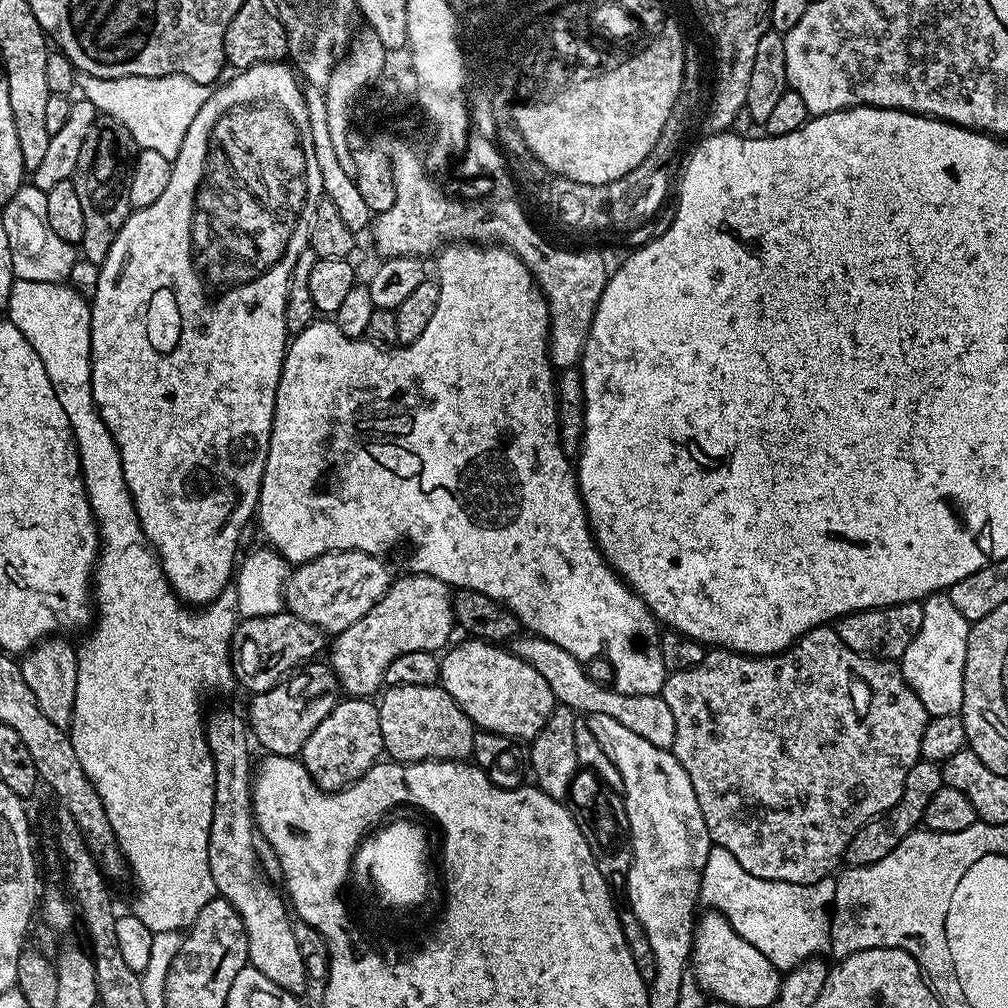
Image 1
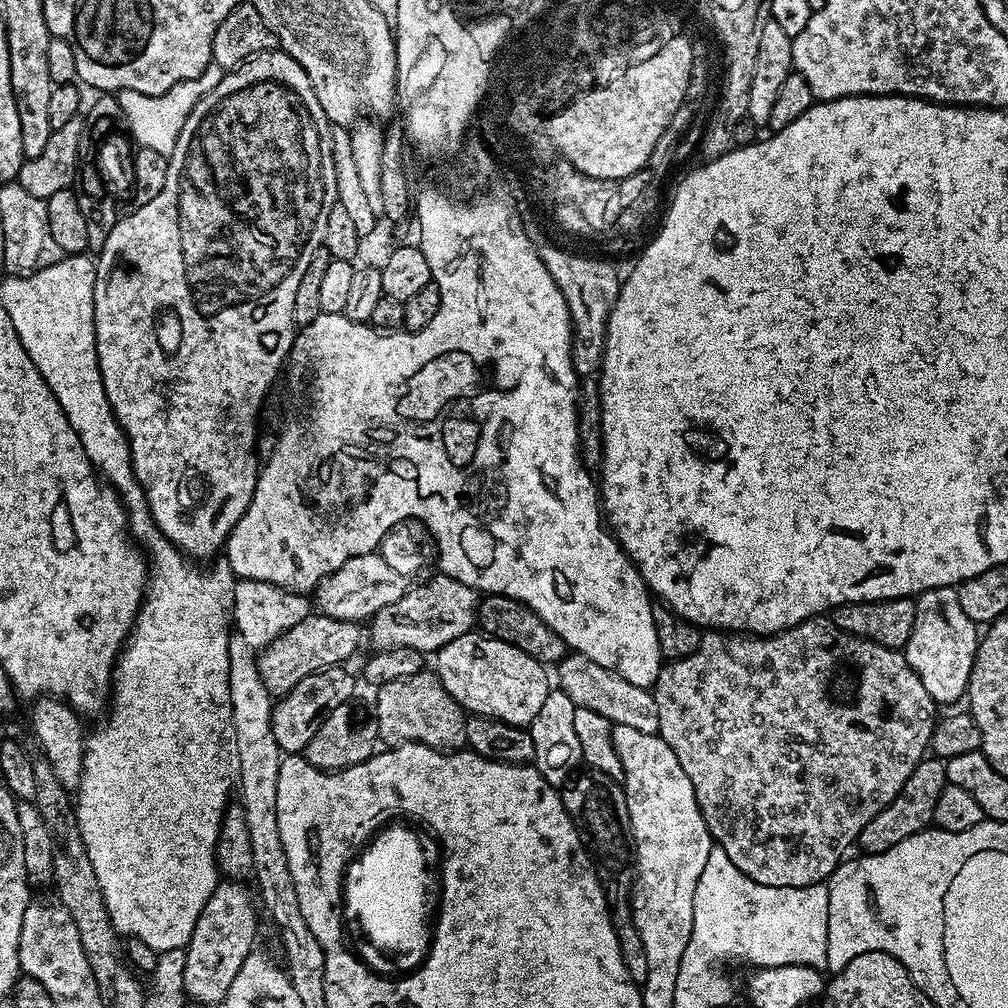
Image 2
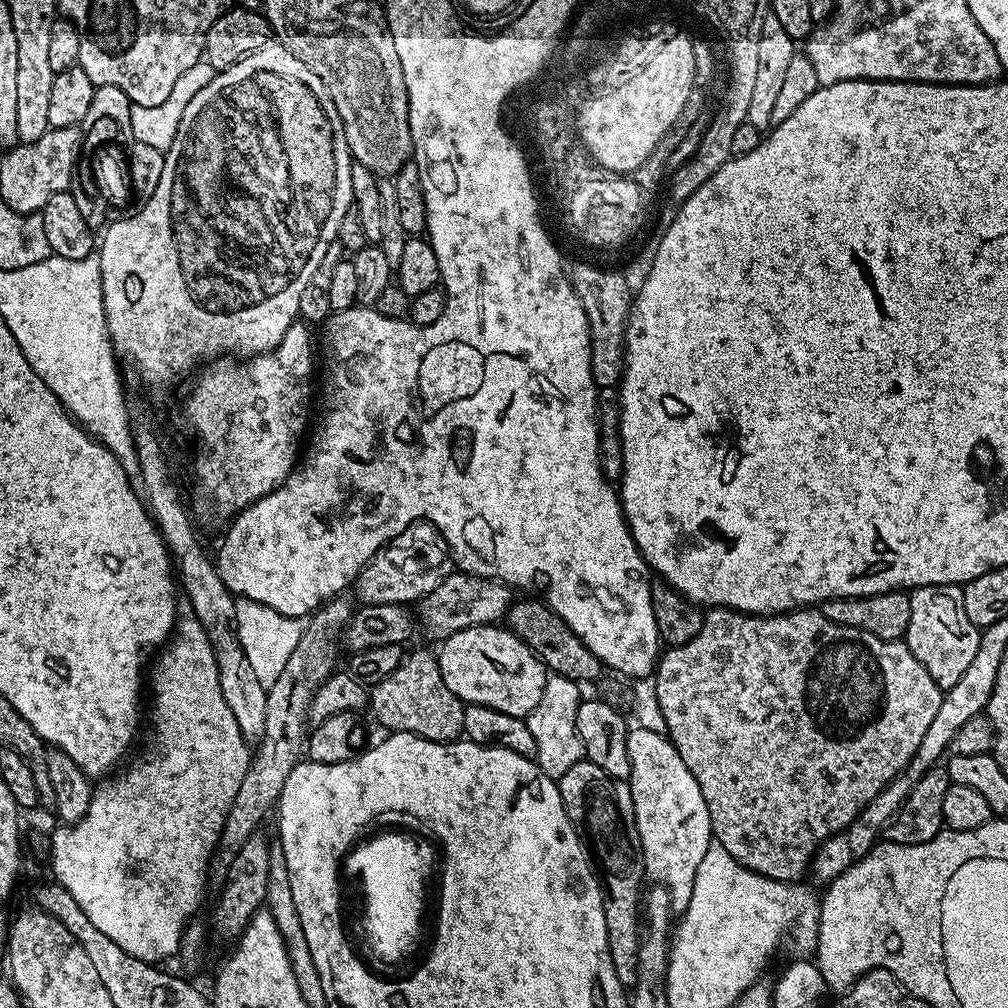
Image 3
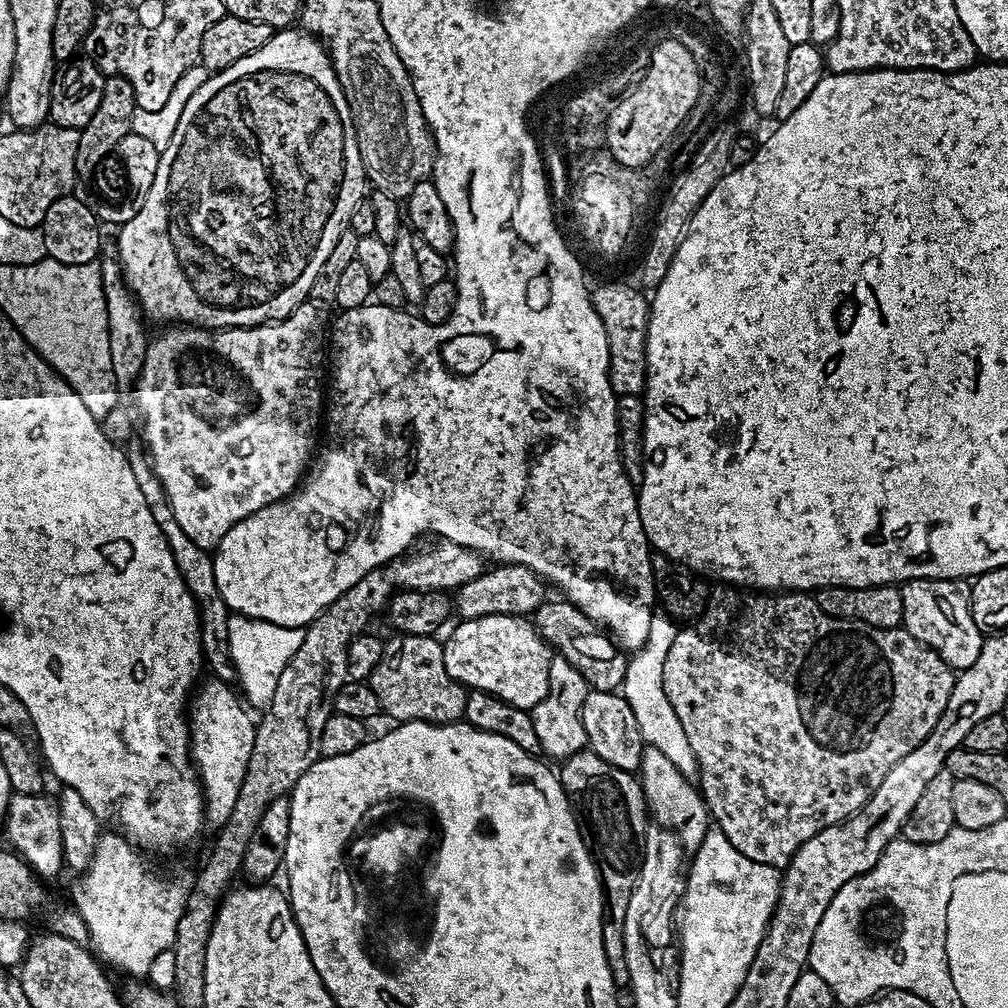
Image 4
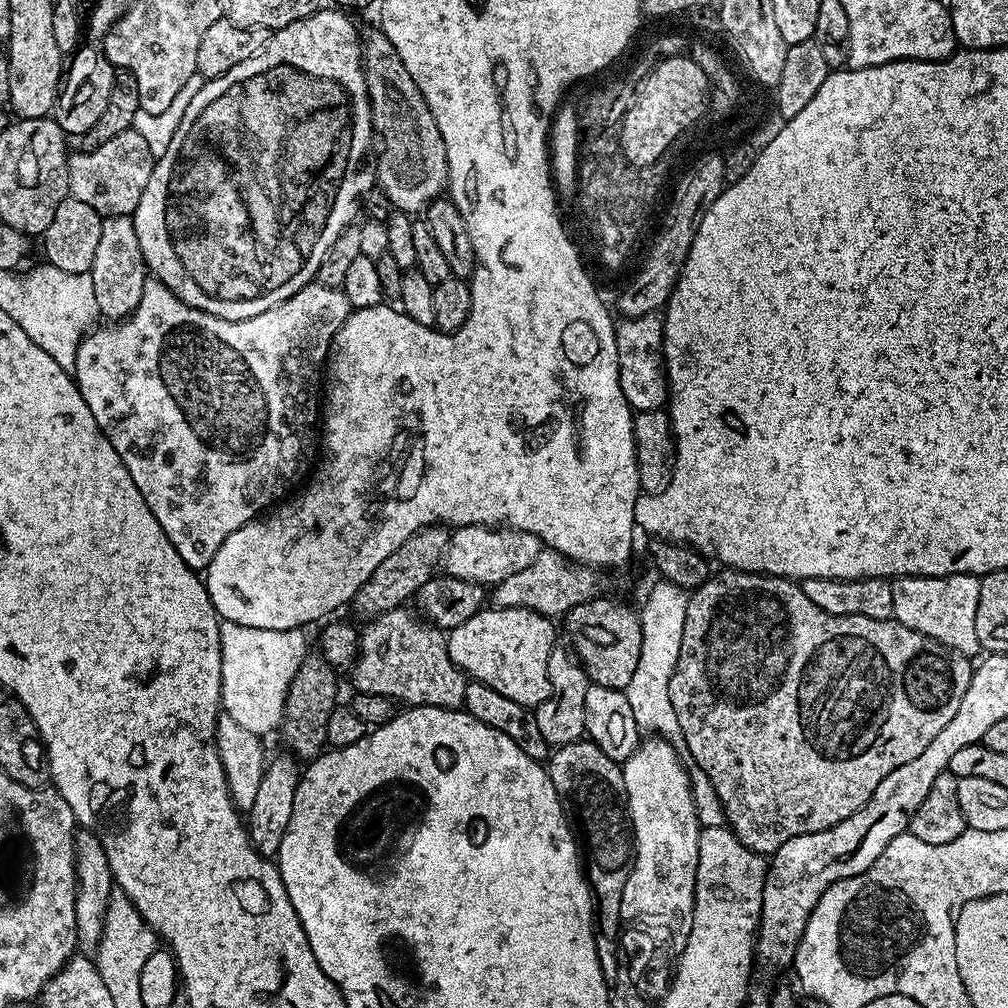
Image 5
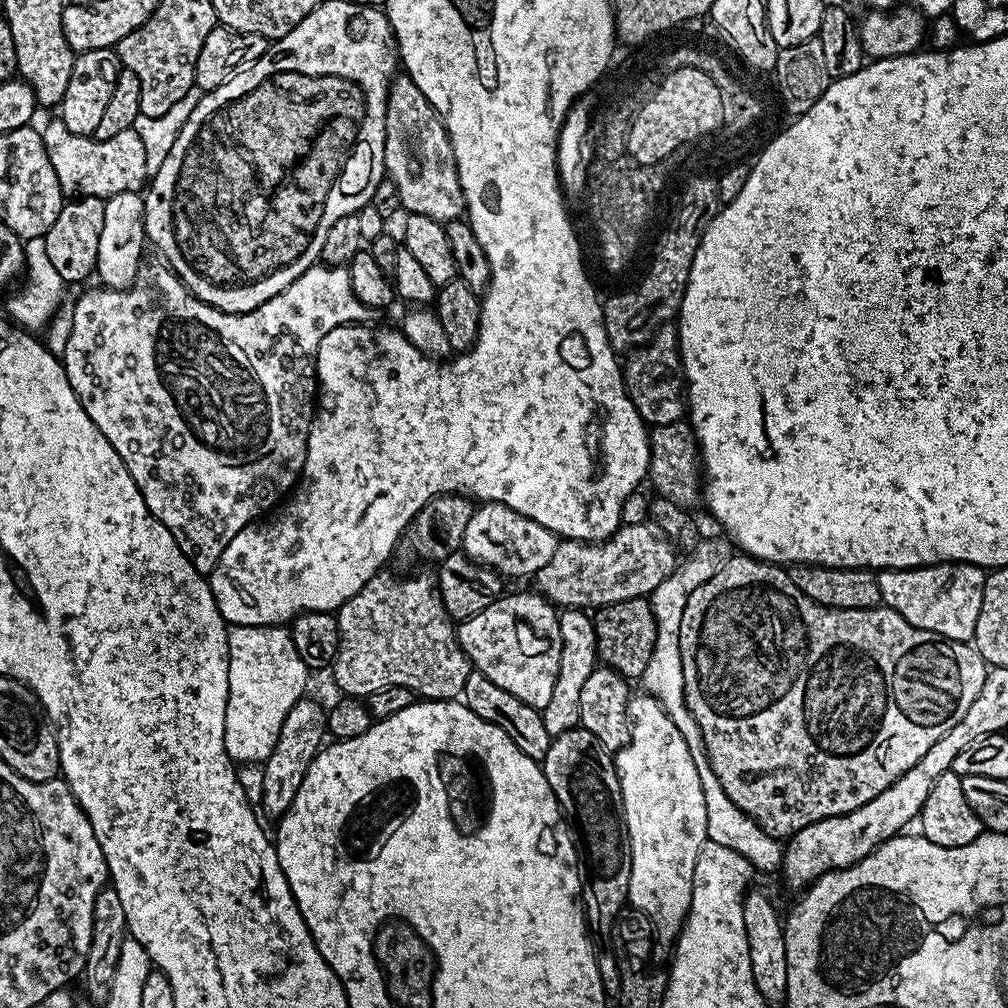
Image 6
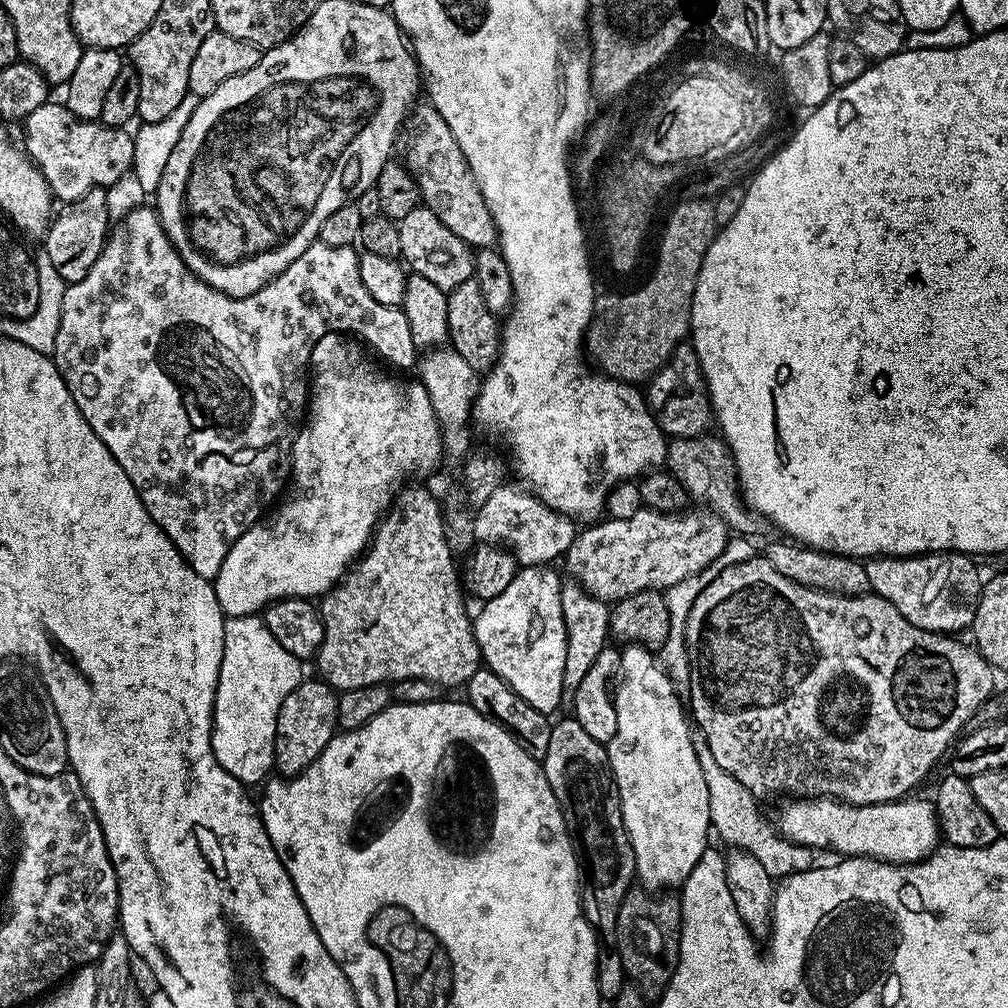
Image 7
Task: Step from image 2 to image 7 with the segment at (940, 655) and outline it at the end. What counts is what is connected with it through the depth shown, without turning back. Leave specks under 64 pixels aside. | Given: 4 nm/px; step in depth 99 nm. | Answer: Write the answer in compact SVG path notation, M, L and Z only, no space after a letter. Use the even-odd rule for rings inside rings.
M937 552L927 556L873 556L863 561L866 578L870 578L870 586L875 595L882 597L906 622L918 626L922 630L960 634L960 631L971 629L976 617L976 607L980 601L982 575L976 569L977 561L963 552Z

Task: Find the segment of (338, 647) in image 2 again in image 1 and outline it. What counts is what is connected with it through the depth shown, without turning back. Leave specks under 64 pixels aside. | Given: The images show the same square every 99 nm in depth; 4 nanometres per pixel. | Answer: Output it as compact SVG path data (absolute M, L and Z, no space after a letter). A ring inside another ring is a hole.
M282 610L273 616L249 616L237 623L230 653L232 675L235 683L241 684L248 694L268 692L301 666L315 661L323 648L325 651L325 633L306 622L303 615L296 613L295 616L288 611Z

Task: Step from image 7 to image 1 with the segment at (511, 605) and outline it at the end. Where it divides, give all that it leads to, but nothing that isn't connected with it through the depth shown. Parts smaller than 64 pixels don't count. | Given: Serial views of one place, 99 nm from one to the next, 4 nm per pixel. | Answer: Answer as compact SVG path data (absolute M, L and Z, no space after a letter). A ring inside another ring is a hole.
M464 638L461 644L454 644L439 657L439 687L448 691L477 729L510 736L517 742L535 738L558 704L556 695L546 686L546 678L510 650L487 640Z

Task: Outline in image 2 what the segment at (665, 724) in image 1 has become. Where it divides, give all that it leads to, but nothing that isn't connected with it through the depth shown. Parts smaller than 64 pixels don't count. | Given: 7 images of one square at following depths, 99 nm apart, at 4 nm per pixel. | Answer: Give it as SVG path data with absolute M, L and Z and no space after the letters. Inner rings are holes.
M569 651L555 672L560 679L557 680L558 686L566 694L570 694L570 702L574 702L578 708L595 710L597 714L602 714L602 718L612 721L613 724L630 726L641 734L659 733L658 702L649 689L634 686L634 682L626 682L622 674L614 674L606 670L606 666L590 662L590 658L586 658L580 652Z

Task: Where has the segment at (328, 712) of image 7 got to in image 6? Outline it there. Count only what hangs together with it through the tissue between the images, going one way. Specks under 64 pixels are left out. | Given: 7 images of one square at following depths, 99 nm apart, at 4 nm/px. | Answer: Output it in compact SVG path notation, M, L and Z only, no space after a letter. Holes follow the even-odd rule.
M305 698L299 700L286 714L282 722L282 730L278 734L278 742L274 742L274 750L270 758L263 761L264 777L262 778L262 798L259 807L264 808L265 817L279 818L286 810L292 808L294 794L298 794L298 786L302 786L302 778L306 778L306 770L310 770L310 762L314 762L326 740L328 718L325 705L318 701Z

